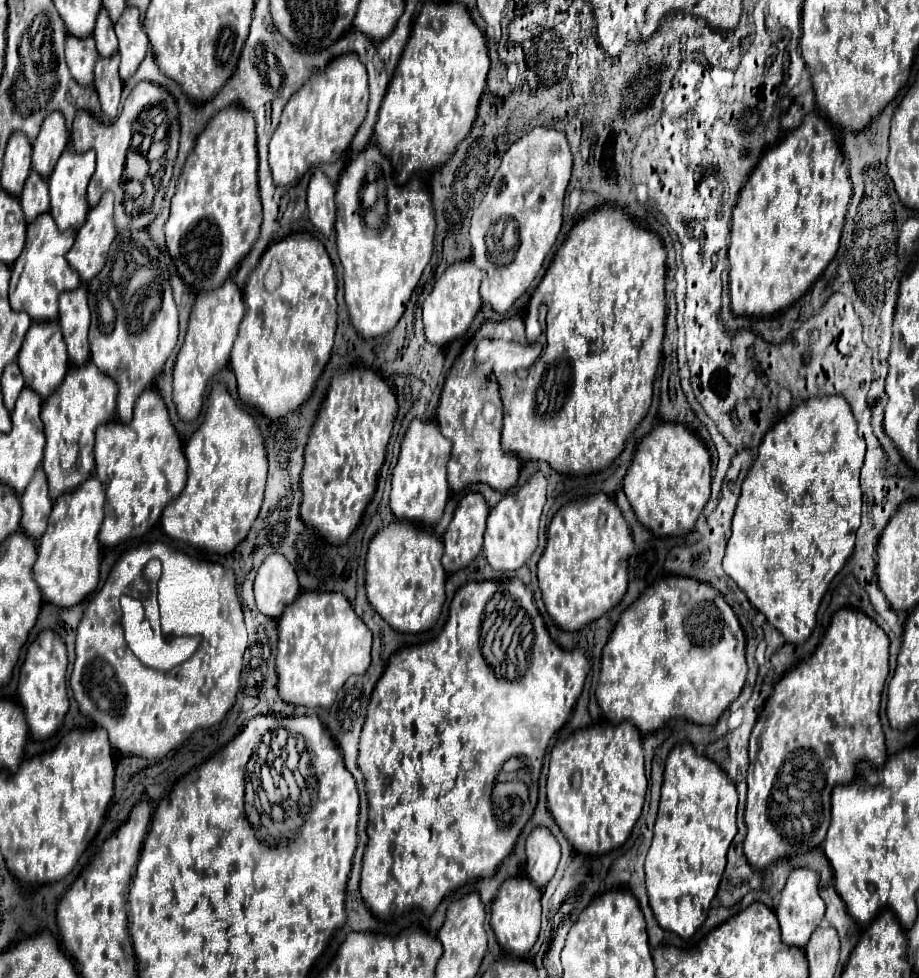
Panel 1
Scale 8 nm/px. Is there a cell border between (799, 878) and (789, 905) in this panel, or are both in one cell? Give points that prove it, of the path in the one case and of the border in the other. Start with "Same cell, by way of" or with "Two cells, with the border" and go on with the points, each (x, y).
Same cell, by way of (787, 901)

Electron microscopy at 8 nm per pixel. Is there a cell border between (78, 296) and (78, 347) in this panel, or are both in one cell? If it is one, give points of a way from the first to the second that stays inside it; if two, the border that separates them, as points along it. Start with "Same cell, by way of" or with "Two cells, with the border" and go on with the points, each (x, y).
Same cell, by way of (82, 329)

